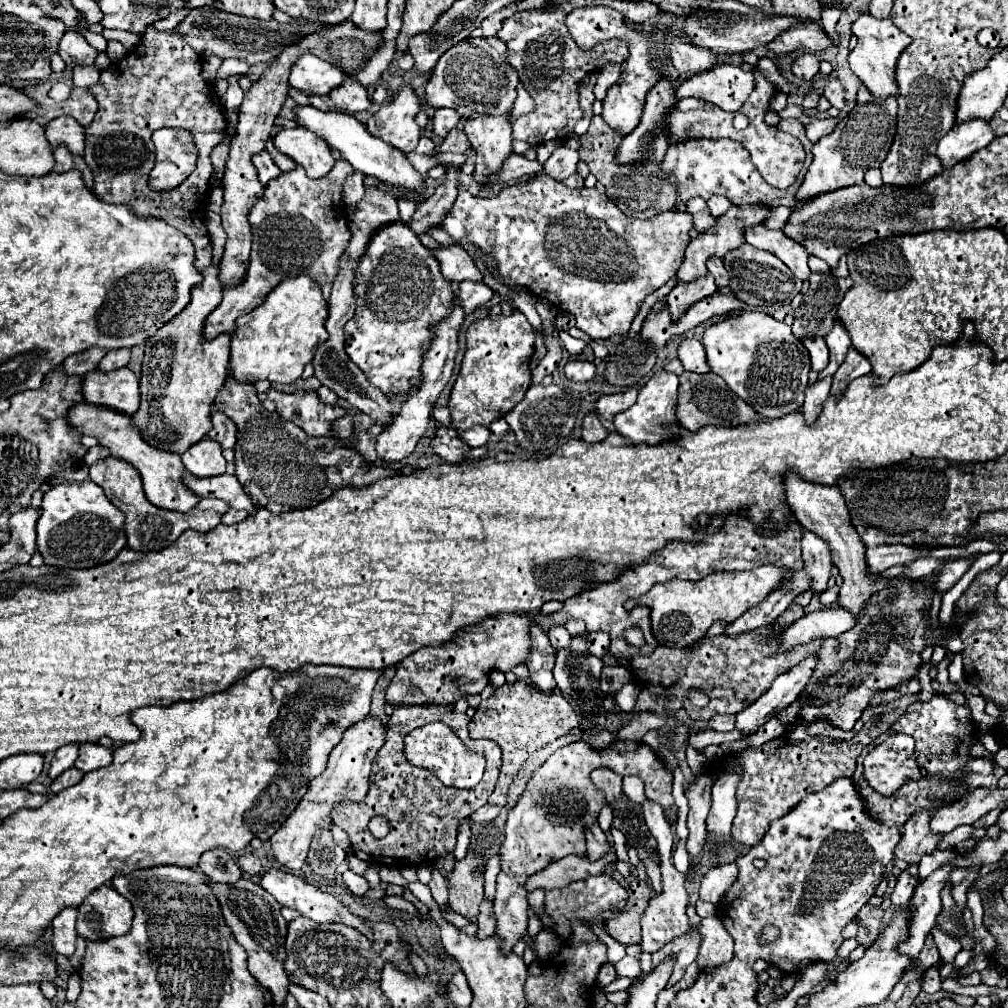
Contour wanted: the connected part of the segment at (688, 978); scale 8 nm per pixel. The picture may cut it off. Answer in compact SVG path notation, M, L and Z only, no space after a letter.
M693 962L693 964L685 970L685 976L673 986L673 990L685 990L685 988L689 988L689 986L697 980L697 976L699 976L699 968L697 968L697 964Z

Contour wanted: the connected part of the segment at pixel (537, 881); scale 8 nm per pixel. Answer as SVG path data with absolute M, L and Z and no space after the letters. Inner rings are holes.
M609 850L609 854L601 860L597 860L595 864L587 860L587 856L565 856L553 864L549 864L549 868L529 876L525 880L525 890L533 892L535 888L543 888L543 890L551 890L551 888L565 888L571 882L577 880L585 880L589 876L597 876L605 870L605 866L609 862L615 862L615 850Z

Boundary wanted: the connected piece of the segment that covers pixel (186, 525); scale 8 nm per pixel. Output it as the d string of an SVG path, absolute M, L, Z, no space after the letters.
M103 458L99 462L95 462L93 466L89 466L89 478L93 482L97 482L109 500L113 500L113 504L117 508L121 508L127 516L125 520L125 532L127 532L127 544L133 550L163 550L167 548L171 542L175 542L185 530L193 528L197 532L209 532L213 530L219 522L221 522L221 514L215 510L197 510L193 508L193 512L189 514L181 514L181 512L171 512L171 510L161 510L157 506L153 506L145 494L143 494L143 486L141 486L141 476L139 470L135 466L131 466L125 460L119 458Z

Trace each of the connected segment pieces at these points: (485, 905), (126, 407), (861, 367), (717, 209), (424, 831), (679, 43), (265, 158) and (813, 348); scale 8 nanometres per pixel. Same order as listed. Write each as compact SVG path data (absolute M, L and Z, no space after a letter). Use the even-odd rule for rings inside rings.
M483 900L481 902L481 912L479 912L479 938L489 938L495 934L495 914L493 914L493 902Z
M129 368L117 372L93 370L83 380L83 396L89 404L133 416L139 408L139 380Z
M855 348L849 350L849 356L845 358L845 362L839 366L839 370L835 372L833 376L833 388L831 388L831 396L843 396L843 392L847 390L849 382L859 378L859 376L865 376L871 372L871 364L861 356L857 354Z
M711 196L711 198L707 200L707 204L709 204L709 210L711 210L711 214L713 214L715 218L721 216L721 214L731 206L731 202L725 200L725 196Z
M395 706L389 726L385 726L385 744L379 748L377 758L373 762L373 772L371 772L371 786L363 802L343 800L338 808L332 812L333 824L341 826L349 838L351 838L351 848L353 854L359 860L365 860L367 864L381 864L381 866L391 866L391 868L407 868L407 866L417 866L423 860L425 862L435 862L441 856L453 854L455 844L457 844L457 824L465 818L471 816L475 810L479 810L487 798L491 796L499 768L501 768L501 748L493 740L473 740L467 734L467 714L459 714L453 710L453 706L445 708L409 708L409 706ZM429 722L443 722L461 740L465 740L465 746L473 752L485 752L487 756L487 766L481 782L475 788L449 788L441 784L431 772L425 772L423 768L413 768L405 756L403 756L403 738L419 728L421 724ZM373 816L385 816L391 832L387 838L373 838L367 824Z
M673 36L673 40L669 42L669 58L685 78L707 72L717 64L717 58L709 50L693 48L693 44L689 44L683 36Z
M263 150L263 152L259 152L259 154L253 156L253 166L257 168L257 176L259 176L261 184L267 184L271 178L277 178L281 174L281 170L271 160L271 156L269 156L267 150Z
M805 338L803 346L809 350L811 356L811 370L821 372L829 364L829 348L823 338Z

